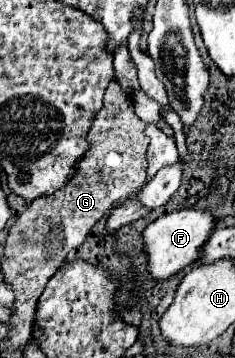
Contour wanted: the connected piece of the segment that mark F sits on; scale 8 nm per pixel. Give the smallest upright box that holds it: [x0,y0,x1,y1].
[143,209,215,279]

